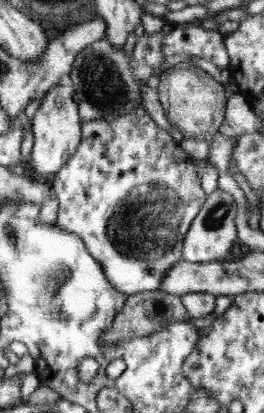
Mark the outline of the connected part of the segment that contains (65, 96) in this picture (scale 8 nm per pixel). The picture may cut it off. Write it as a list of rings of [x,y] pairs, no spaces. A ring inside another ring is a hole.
[[[71,85],[53,86],[41,99],[41,105],[35,113],[32,123],[34,145],[31,151],[33,161],[28,165],[40,180],[51,180],[65,163],[75,154],[81,141],[82,122],[79,115],[77,92]]]

